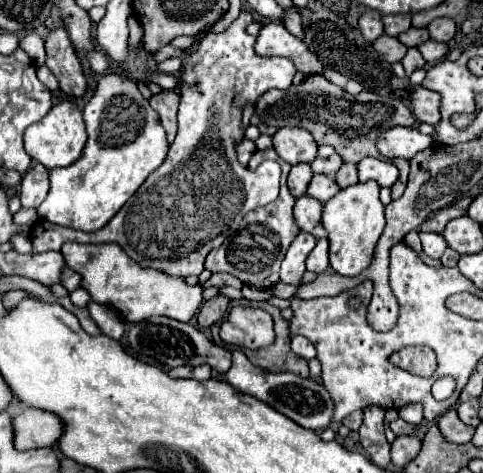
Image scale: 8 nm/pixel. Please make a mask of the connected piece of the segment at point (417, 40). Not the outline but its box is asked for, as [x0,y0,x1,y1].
[398,27,430,47]

